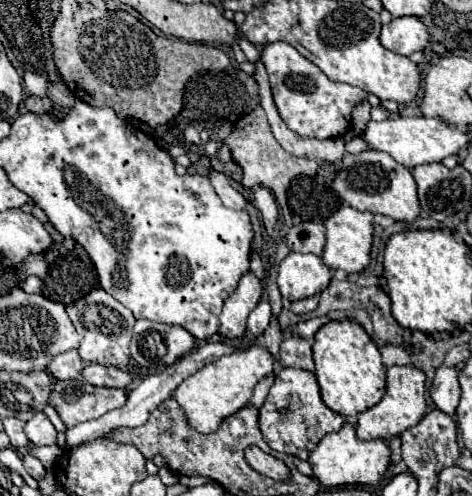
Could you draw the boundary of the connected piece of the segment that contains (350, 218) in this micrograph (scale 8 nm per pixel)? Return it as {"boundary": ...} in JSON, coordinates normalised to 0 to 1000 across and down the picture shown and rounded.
{"boundary":[[[722,413],[718,425],[689,446],[689,462],[693,462],[693,490],[684,498],[680,526],[706,546],[727,542],[731,550],[765,550],[786,526],[782,510],[790,486],[790,429],[778,425],[765,429],[739,413]]]}

